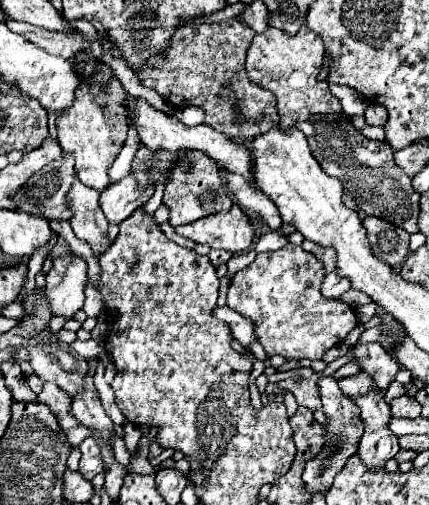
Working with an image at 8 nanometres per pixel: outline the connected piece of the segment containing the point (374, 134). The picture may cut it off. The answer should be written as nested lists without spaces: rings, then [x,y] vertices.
[[[366,125],[366,127],[360,129],[360,133],[366,135],[366,139],[370,139],[370,141],[386,141],[384,127],[370,127],[370,125]]]

